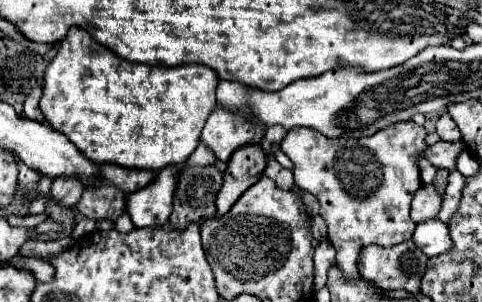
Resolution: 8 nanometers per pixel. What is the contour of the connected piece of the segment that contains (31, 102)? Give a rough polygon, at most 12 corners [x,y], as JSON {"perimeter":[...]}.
{"perimeter":[[41,86],[27,94],[23,102],[25,116],[31,120],[45,120],[39,110]]}

